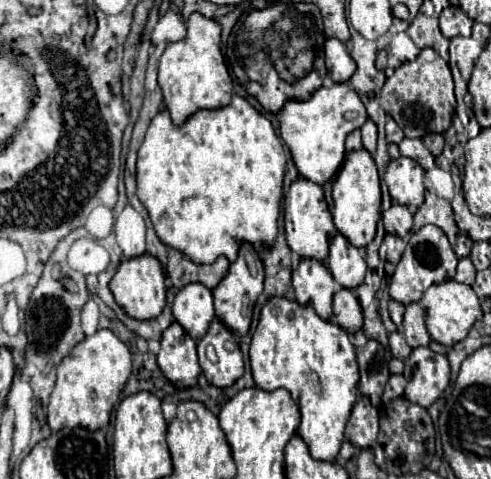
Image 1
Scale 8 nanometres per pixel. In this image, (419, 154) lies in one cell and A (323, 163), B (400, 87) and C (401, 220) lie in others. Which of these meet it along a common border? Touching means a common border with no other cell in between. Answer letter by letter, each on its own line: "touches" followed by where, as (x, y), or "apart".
A: apart
B: touches (413, 137)
C: apart

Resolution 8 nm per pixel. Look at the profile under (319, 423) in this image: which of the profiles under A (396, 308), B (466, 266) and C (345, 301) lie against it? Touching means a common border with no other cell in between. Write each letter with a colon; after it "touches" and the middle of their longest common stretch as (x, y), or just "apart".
A: apart
B: apart
C: touches (340, 327)

